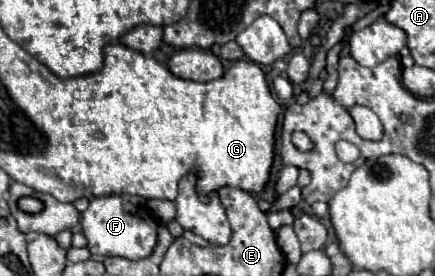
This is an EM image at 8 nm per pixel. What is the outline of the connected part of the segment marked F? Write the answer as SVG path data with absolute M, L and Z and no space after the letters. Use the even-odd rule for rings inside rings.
M101 196L93 198L89 208L81 214L81 228L87 238L87 248L91 254L103 256L121 256L127 260L141 260L153 254L153 246L157 244L157 220L143 220L137 206L129 204L121 196Z

